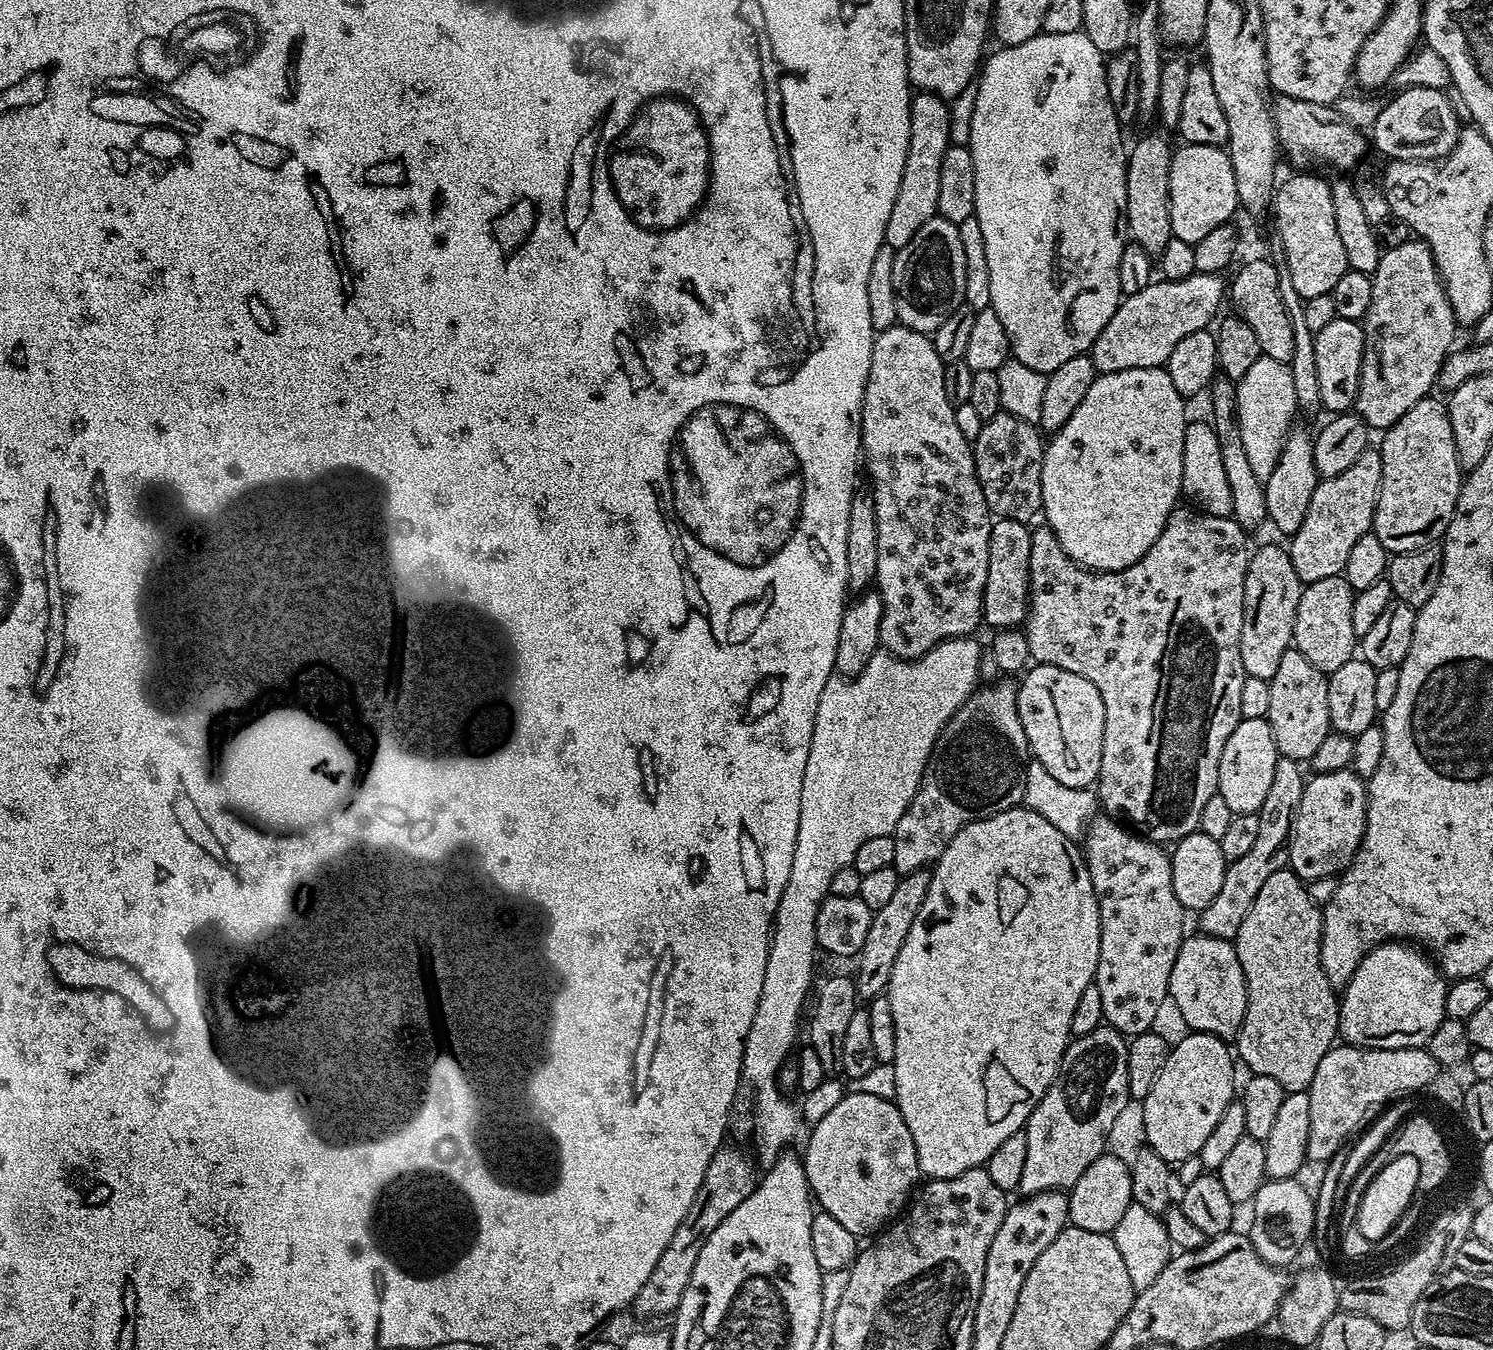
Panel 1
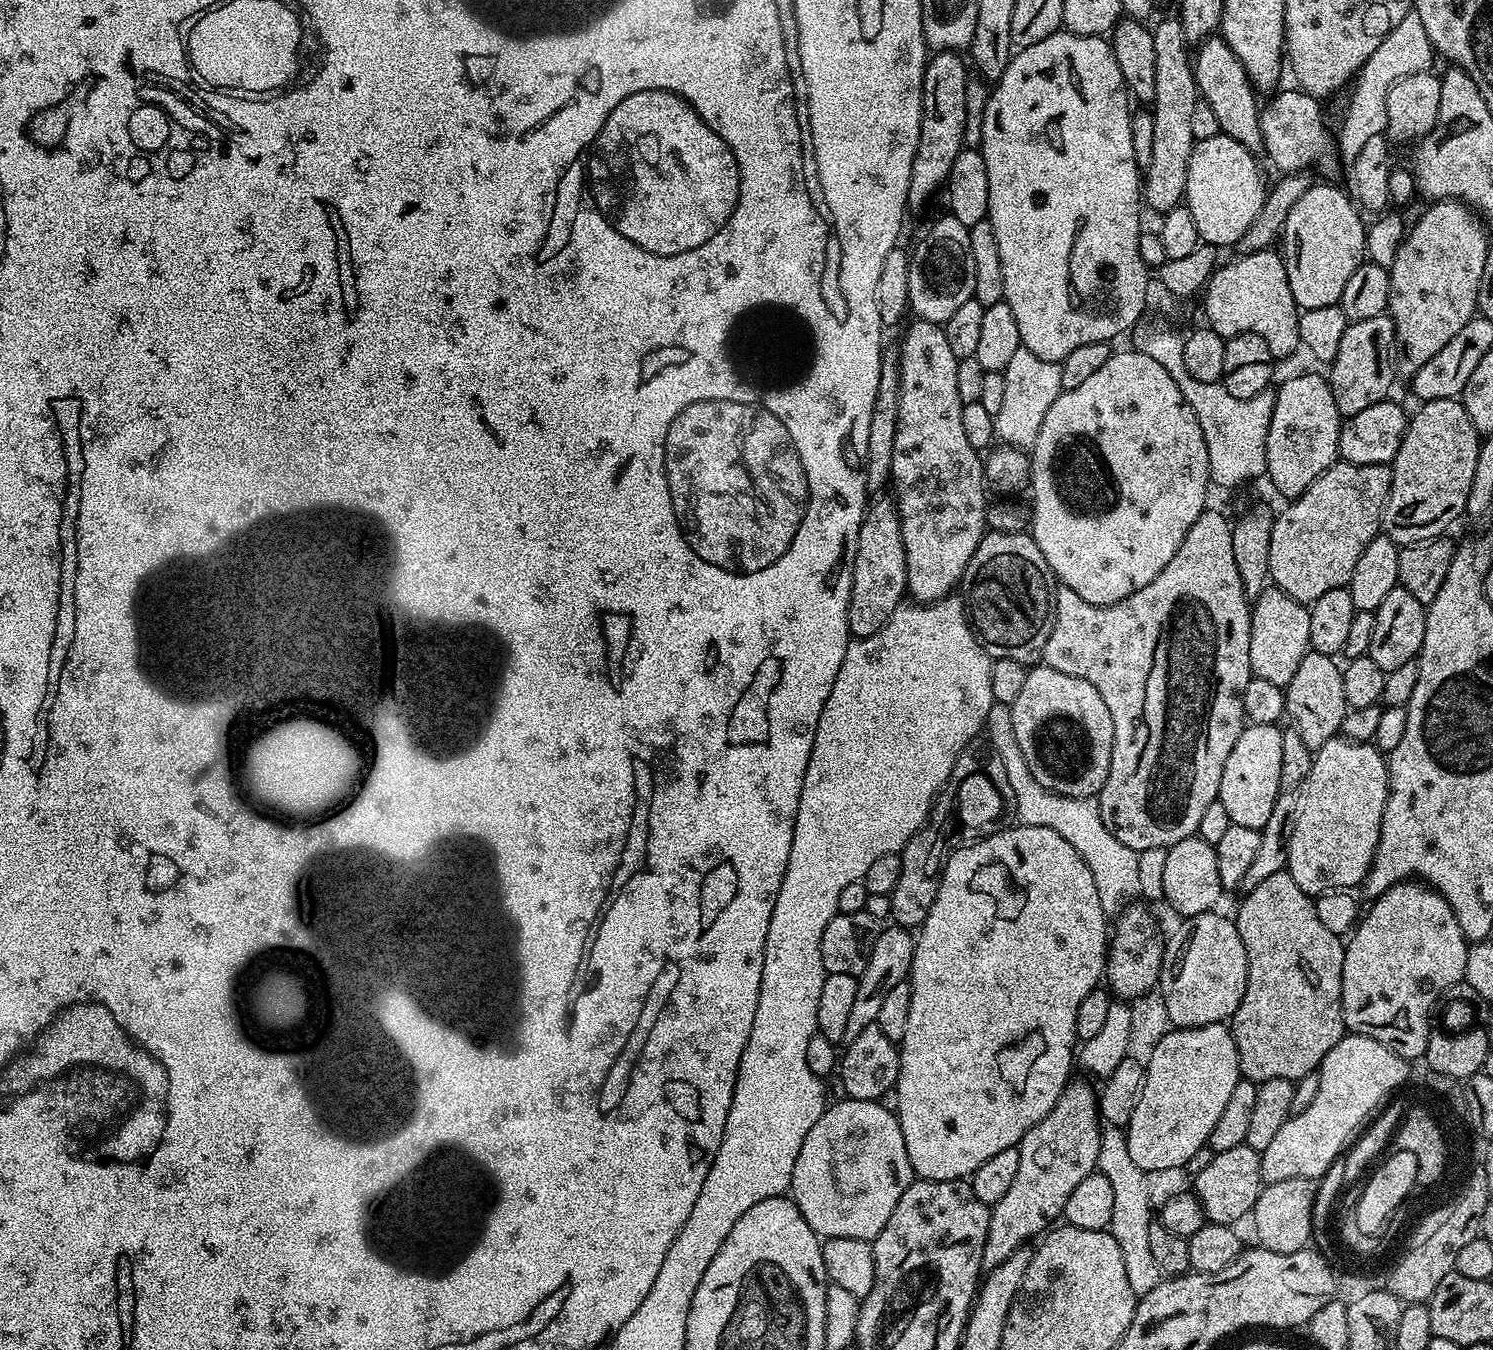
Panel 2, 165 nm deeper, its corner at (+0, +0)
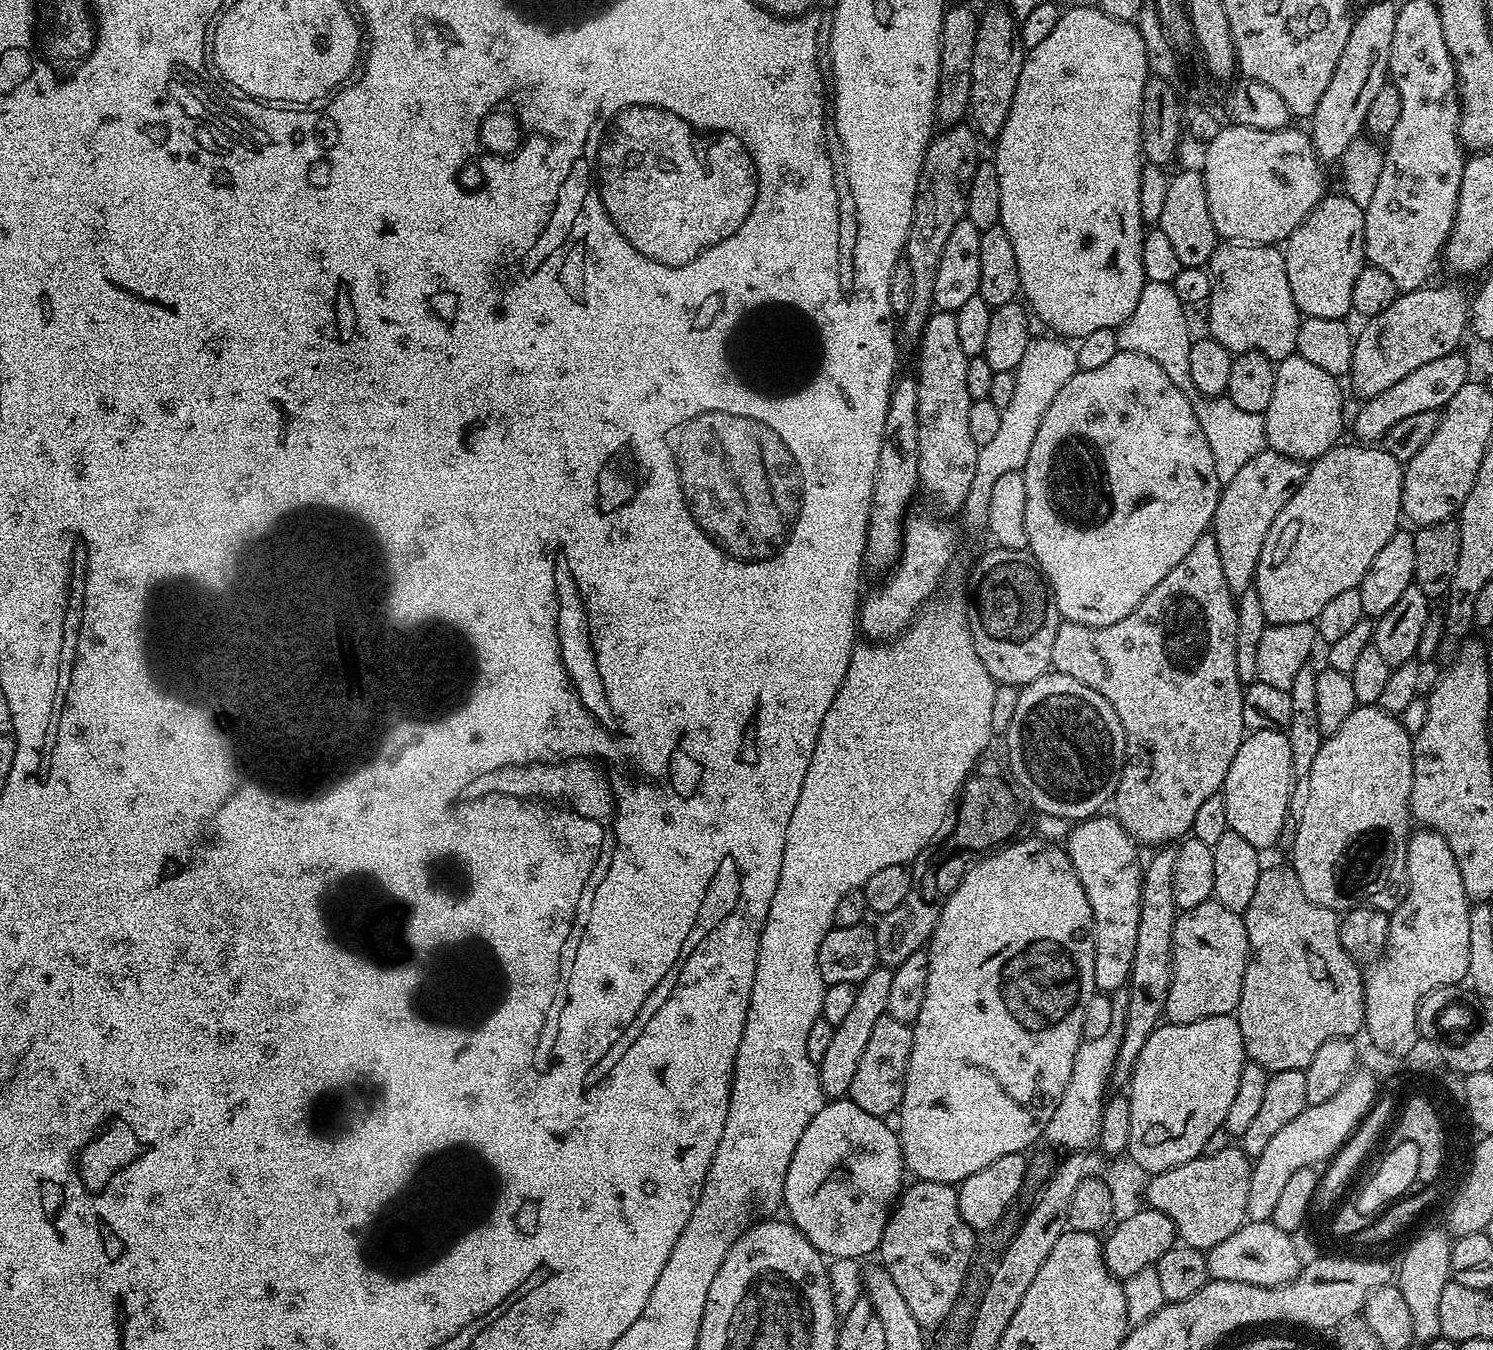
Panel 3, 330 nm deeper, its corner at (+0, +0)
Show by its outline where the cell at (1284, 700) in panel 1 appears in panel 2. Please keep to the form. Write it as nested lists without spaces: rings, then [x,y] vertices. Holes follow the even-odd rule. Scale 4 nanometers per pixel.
[[[1309,650],[1302,658],[1294,678],[1290,678],[1284,689],[1284,710],[1291,727],[1313,750],[1330,742],[1338,735],[1342,726],[1342,718],[1347,714],[1349,706],[1342,691],[1342,668],[1331,656]]]

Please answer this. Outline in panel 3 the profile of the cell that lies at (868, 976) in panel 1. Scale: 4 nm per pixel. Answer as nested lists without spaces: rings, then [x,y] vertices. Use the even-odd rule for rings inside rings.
[[[877,966],[866,978],[860,981],[856,997],[848,1017],[842,1023],[835,1025],[836,1033],[830,1041],[830,1047],[826,1049],[826,1054],[822,1057],[822,1062],[818,1066],[820,1069],[820,1085],[828,1100],[838,1100],[847,1097],[850,1090],[850,1082],[854,1082],[854,1073],[858,1070],[858,1062],[866,1050],[866,1041],[874,1031],[874,1025],[878,1018],[886,1014],[886,1002],[890,995],[890,978],[892,969]]]

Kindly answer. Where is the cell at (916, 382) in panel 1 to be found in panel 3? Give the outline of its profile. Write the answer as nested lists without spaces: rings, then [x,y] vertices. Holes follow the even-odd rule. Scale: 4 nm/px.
[[[939,310],[933,311],[932,315],[928,317],[924,332],[921,334],[918,341],[920,347],[920,374],[915,377],[918,390],[918,474],[919,487],[928,491],[928,496],[941,508],[944,512],[959,513],[963,509],[966,502],[966,494],[970,494],[970,481],[974,479],[974,470],[976,469],[976,454],[977,447],[974,438],[970,438],[970,406],[973,400],[966,390],[966,366],[968,365],[968,356],[962,354],[962,342],[958,338],[958,322],[956,321],[956,314],[954,312],[942,312]]]

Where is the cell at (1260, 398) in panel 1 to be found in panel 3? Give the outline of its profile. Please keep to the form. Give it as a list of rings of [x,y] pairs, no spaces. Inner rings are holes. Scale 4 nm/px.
[[[1153,280],[1145,283],[1142,298],[1138,298],[1138,306],[1134,306],[1134,314],[1126,323],[1116,329],[1118,346],[1122,352],[1146,354],[1158,366],[1162,366],[1170,382],[1178,386],[1191,398],[1192,409],[1198,418],[1198,426],[1202,426],[1202,434],[1206,434],[1206,442],[1210,442],[1210,454],[1214,454],[1214,470],[1218,474],[1221,485],[1230,482],[1254,454],[1265,451],[1266,430],[1261,413],[1250,410],[1238,410],[1234,402],[1226,398],[1209,398],[1197,394],[1196,387],[1190,378],[1190,346],[1194,333],[1188,329],[1186,305],[1179,300],[1172,284],[1163,284]]]

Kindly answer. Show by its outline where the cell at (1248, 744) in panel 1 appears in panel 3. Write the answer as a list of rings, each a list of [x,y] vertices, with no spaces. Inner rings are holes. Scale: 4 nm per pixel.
[[[1278,730],[1249,731],[1238,746],[1238,754],[1234,754],[1234,762],[1230,762],[1230,770],[1226,770],[1224,779],[1222,795],[1226,802],[1226,822],[1229,829],[1242,834],[1242,838],[1246,838],[1246,842],[1250,842],[1250,846],[1257,850],[1275,849],[1280,842],[1282,826],[1290,815],[1291,808],[1288,807],[1292,804],[1292,788],[1294,789],[1294,777],[1288,733]]]

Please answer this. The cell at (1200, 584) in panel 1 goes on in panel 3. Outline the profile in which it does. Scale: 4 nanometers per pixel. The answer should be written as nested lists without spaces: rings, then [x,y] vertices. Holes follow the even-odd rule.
[[[1211,531],[1204,532],[1194,546],[1190,546],[1190,554],[1142,598],[1142,602],[1126,618],[1114,622],[1110,626],[1082,626],[1078,622],[1064,620],[1054,634],[1054,650],[1052,651],[1052,668],[1066,674],[1070,678],[1082,682],[1082,686],[1090,686],[1118,714],[1124,731],[1124,769],[1118,782],[1118,790],[1114,797],[1114,815],[1121,826],[1130,833],[1137,845],[1152,844],[1151,846],[1168,846],[1181,838],[1187,837],[1192,831],[1192,823],[1197,811],[1202,807],[1206,798],[1217,795],[1224,787],[1226,770],[1230,770],[1230,762],[1234,762],[1234,754],[1238,754],[1238,746],[1244,741],[1246,729],[1242,718],[1242,698],[1244,688],[1238,678],[1238,662],[1234,660],[1234,642],[1236,641],[1236,603],[1230,586],[1226,586],[1226,578],[1222,575],[1222,558],[1218,558],[1218,546]]]

